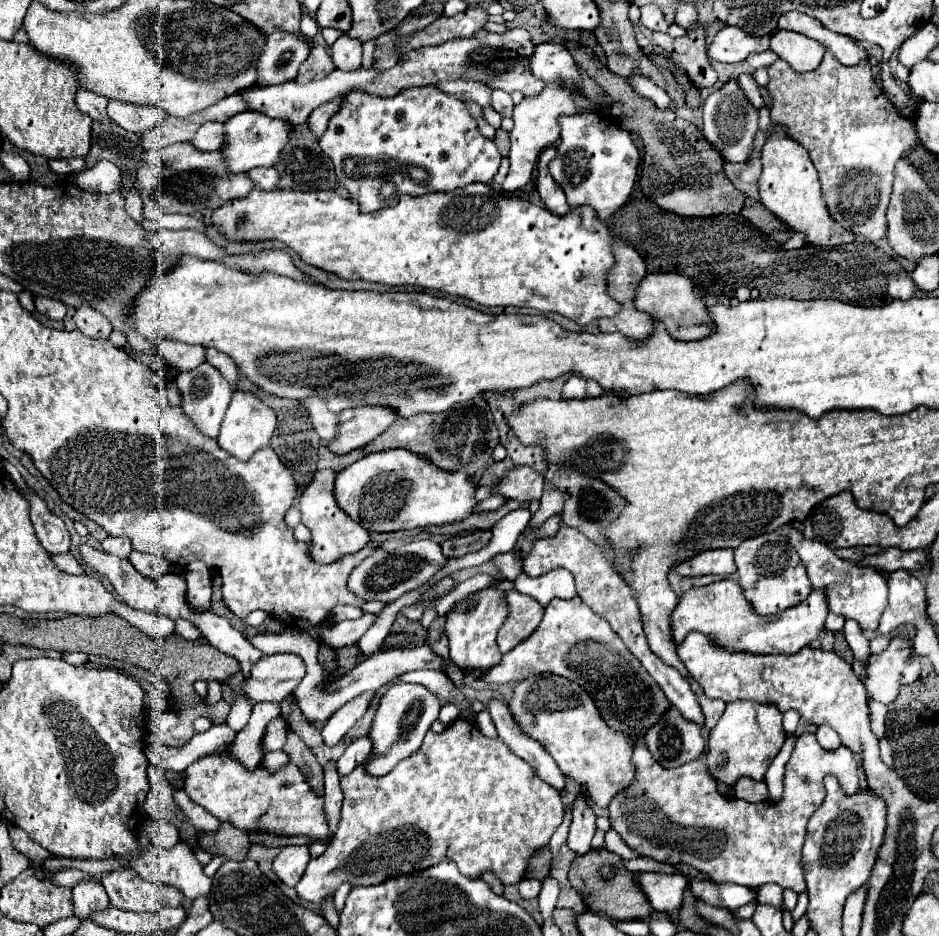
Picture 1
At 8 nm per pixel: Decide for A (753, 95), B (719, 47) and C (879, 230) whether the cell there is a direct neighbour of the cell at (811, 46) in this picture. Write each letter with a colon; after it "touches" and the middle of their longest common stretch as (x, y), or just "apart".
A: apart
B: touches (771, 38)
C: touches (803, 71)

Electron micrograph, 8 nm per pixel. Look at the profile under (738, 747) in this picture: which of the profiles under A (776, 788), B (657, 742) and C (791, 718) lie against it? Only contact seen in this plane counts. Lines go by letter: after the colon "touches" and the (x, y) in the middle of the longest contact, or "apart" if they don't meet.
A: touches (774, 758)
B: touches (705, 748)
C: touches (782, 726)

